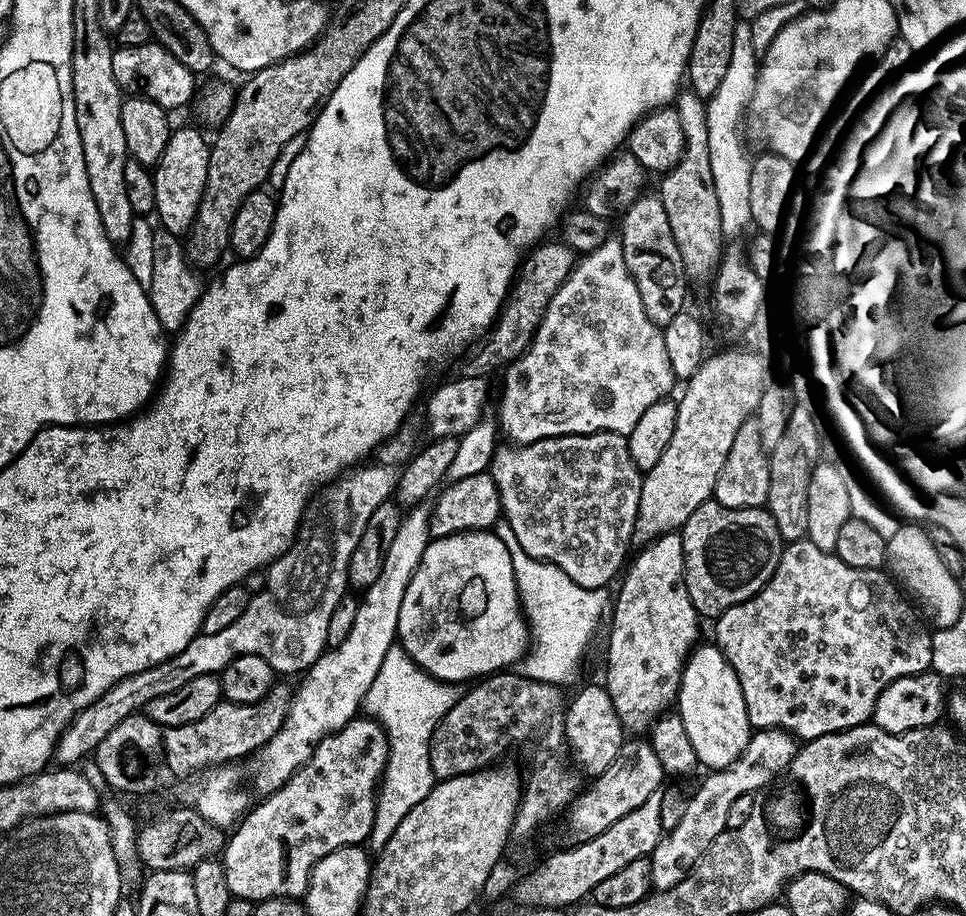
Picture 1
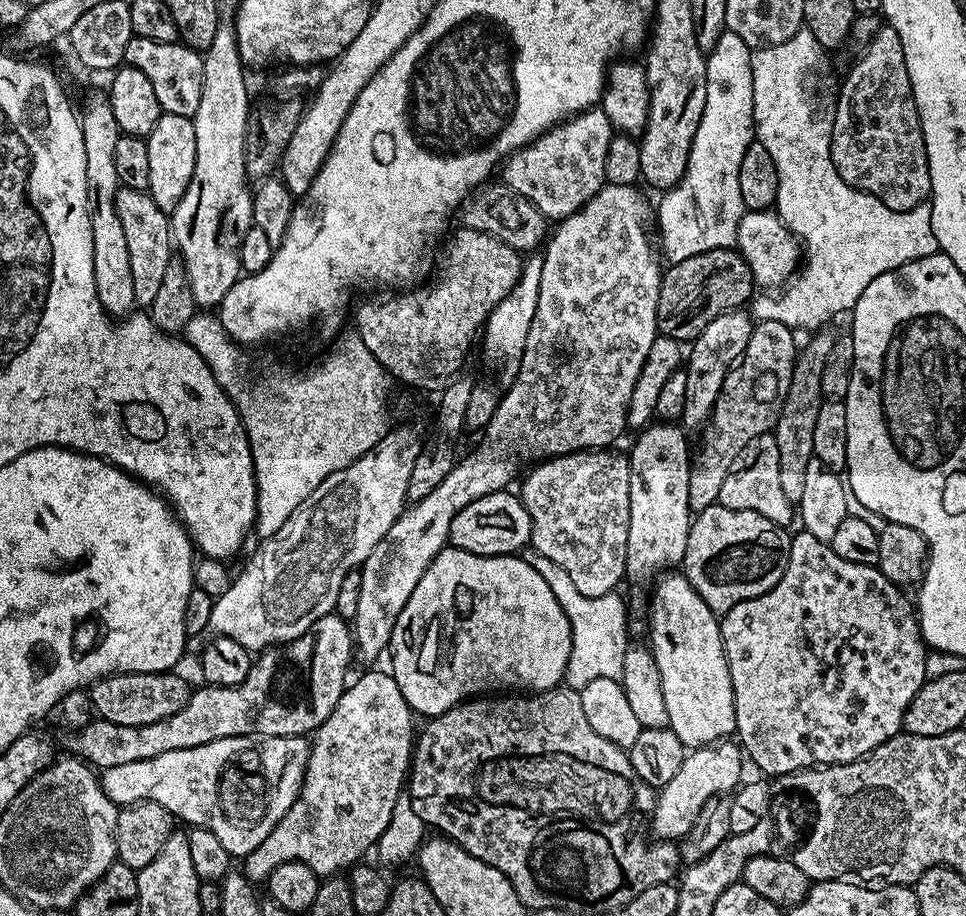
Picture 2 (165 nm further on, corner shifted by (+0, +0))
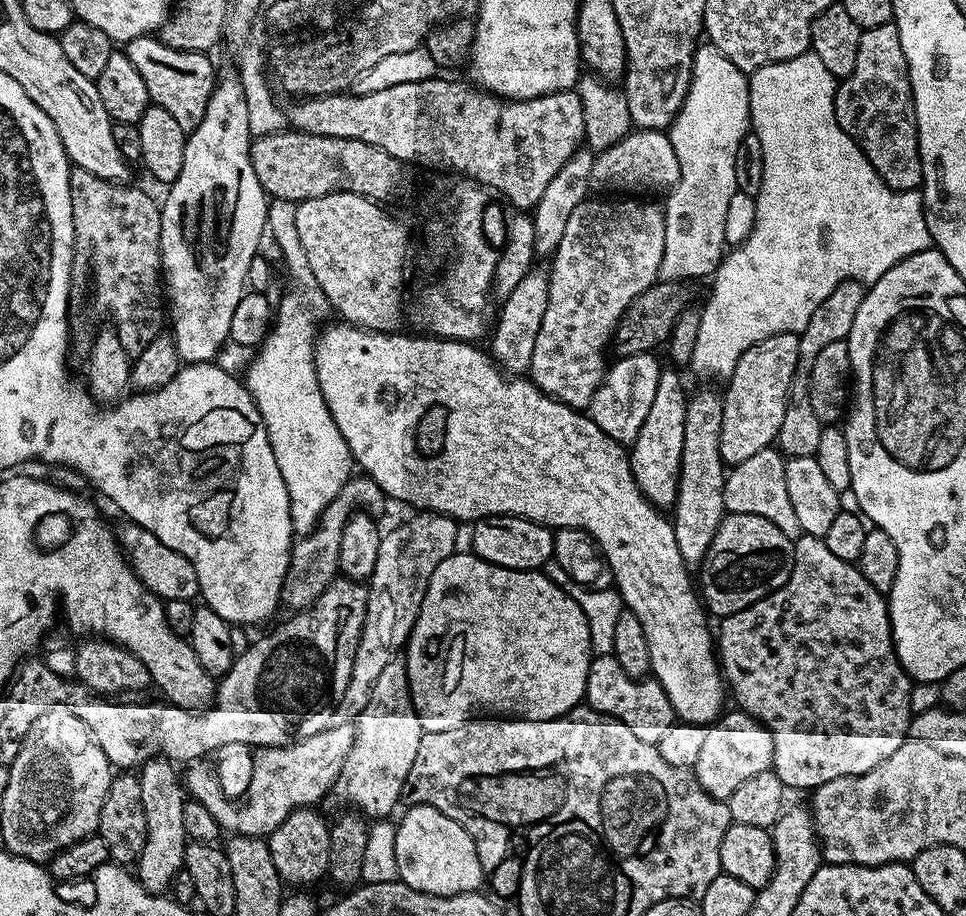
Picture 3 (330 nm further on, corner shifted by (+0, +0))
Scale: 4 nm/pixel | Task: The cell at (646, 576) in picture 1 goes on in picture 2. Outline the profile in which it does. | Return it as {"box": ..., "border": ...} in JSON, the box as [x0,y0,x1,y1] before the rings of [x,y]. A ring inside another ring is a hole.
{"box":[626,422,694,584],"border":[[[653,422],[639,433],[640,436],[632,444],[632,452],[627,453],[630,466],[630,530],[626,534],[626,566],[627,579],[640,584],[647,576],[659,577],[677,566],[683,565],[686,554],[686,538],[690,534],[690,526],[694,519],[691,506],[688,505],[688,487],[692,473],[690,448],[688,452],[688,436],[679,423]]]}

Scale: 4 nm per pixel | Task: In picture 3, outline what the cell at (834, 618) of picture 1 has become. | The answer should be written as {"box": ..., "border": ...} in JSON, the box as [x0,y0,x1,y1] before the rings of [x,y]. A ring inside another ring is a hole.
{"box":[718,535,914,789],"border":[[[799,535],[792,545],[794,550],[794,566],[790,570],[790,578],[781,588],[774,590],[766,598],[746,606],[746,610],[738,610],[734,614],[723,617],[718,628],[718,659],[722,675],[727,687],[736,695],[739,711],[753,716],[757,722],[768,729],[772,738],[772,766],[783,782],[785,789],[821,788],[826,782],[834,782],[834,778],[866,774],[866,770],[874,770],[878,762],[886,762],[898,746],[902,746],[910,736],[910,725],[913,713],[911,710],[911,690],[914,681],[896,657],[896,641],[892,639],[892,617],[888,614],[888,602],[885,593],[874,590],[870,582],[862,575],[855,563],[838,558],[830,551],[830,546],[819,536]]]}

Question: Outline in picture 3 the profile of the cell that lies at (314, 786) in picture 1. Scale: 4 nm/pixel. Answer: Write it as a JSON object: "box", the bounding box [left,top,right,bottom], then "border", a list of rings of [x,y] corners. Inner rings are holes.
{"box":[335,659,425,817],"border":[[[403,659],[391,660],[383,668],[382,674],[374,682],[365,709],[354,721],[354,727],[354,746],[342,766],[342,774],[338,774],[336,779],[335,795],[340,795],[348,803],[345,805],[359,810],[365,817],[391,817],[396,803],[401,803],[410,766],[414,766],[414,758],[418,754],[418,742],[425,734],[412,705],[408,667]]]}

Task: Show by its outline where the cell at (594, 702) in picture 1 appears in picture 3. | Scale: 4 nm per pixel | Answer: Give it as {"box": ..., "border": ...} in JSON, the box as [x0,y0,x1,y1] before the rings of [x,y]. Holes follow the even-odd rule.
{"box":[584,653,677,745],"border":[[[601,653],[593,657],[586,678],[584,700],[587,707],[593,708],[604,716],[612,716],[618,722],[630,726],[630,731],[637,738],[642,738],[642,742],[655,745],[677,719],[675,710],[670,706],[670,698],[666,698],[666,690],[662,690],[662,686],[656,679],[630,678],[630,674],[622,670],[615,656],[609,653]]]}

